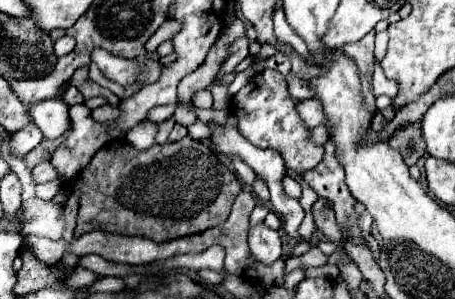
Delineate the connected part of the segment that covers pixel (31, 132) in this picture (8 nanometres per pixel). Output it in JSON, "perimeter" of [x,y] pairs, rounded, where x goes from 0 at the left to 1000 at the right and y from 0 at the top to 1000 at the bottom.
{"perimeter":[[[75,408],[62,415],[62,428],[53,428],[53,441],[35,441],[35,495],[44,495],[44,508],[53,508],[53,515],[75,502],[88,475],[92,475],[92,441],[79,428]]]}

